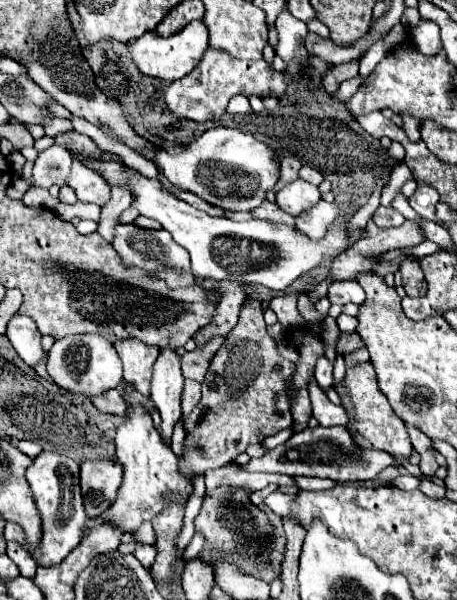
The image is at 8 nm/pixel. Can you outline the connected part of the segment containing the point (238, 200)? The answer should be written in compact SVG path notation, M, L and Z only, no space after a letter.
M211 128L191 144L183 146L179 154L169 154L159 148L155 156L149 158L145 148L135 148L135 152L159 166L173 186L193 192L205 202L225 210L249 212L257 208L265 200L267 190L271 190L279 180L273 150L251 134L243 134L233 128Z

